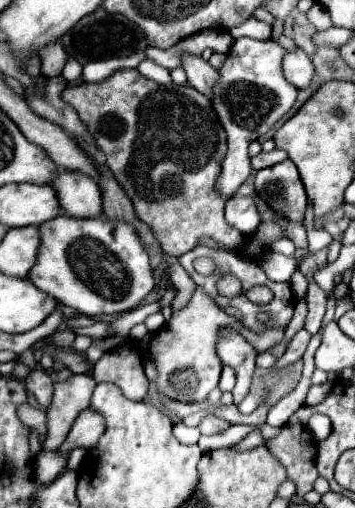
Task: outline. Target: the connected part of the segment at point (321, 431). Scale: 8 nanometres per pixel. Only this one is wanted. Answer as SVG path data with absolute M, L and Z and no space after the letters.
M315 414L315 416L311 416L307 428L311 430L315 440L325 440L329 436L329 432L331 432L331 420L327 416L323 416L323 414Z

